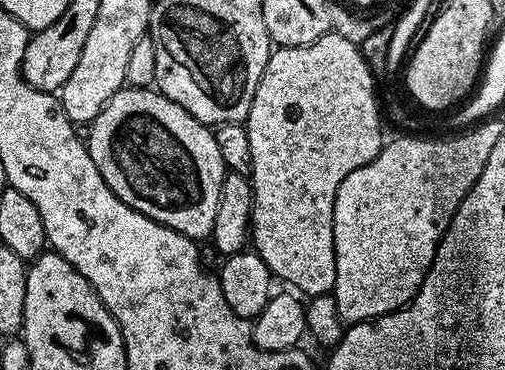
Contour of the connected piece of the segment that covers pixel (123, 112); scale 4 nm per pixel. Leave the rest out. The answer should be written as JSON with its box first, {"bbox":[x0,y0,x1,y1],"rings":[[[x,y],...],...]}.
{"bbox":[86,85,226,240],"rings":[[[125,85],[123,90],[118,91],[114,96],[110,96],[106,108],[102,108],[102,112],[98,112],[96,119],[91,122],[89,130],[92,131],[86,134],[86,145],[90,152],[90,160],[94,160],[98,172],[102,172],[102,180],[106,180],[106,184],[122,201],[130,204],[130,208],[150,216],[154,221],[169,226],[170,229],[182,236],[193,240],[201,240],[200,238],[204,238],[204,240],[211,239],[212,229],[214,228],[214,215],[218,212],[218,200],[220,199],[220,189],[222,188],[226,167],[222,160],[222,152],[218,152],[218,140],[209,127],[203,126],[198,120],[194,120],[194,116],[190,116],[190,112],[186,112],[186,108],[182,108],[182,104],[174,104],[174,100],[170,100],[159,90]]]}

